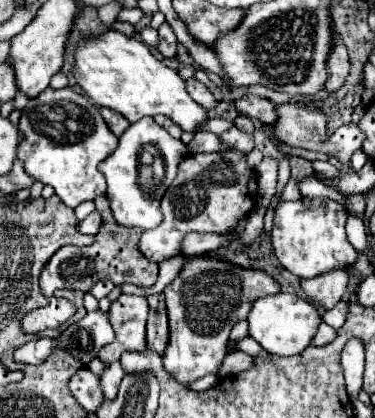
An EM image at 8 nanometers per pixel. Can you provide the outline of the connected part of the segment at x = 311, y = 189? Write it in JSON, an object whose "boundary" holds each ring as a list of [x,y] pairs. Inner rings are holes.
{"boundary":[[[310,174],[310,176],[304,178],[304,184],[300,184],[300,192],[302,192],[302,196],[324,196],[324,198],[336,200],[338,204],[346,206],[344,198],[342,198],[334,188],[330,188],[330,186],[326,186],[324,182],[316,180],[314,174]]]}

